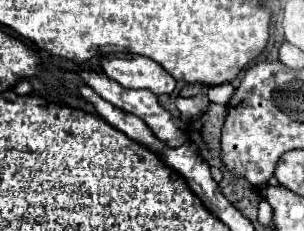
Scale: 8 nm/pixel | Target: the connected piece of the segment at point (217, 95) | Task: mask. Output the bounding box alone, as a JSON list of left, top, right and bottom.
[208,83,234,105]

